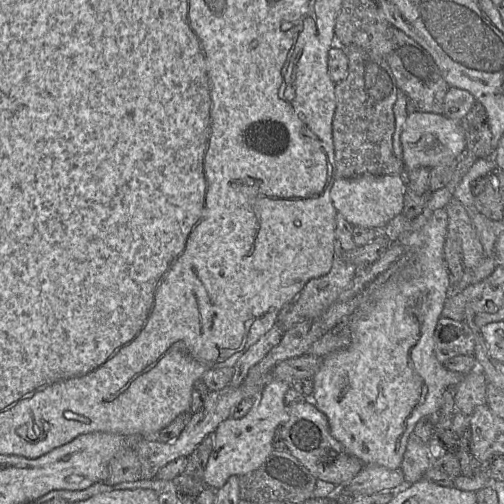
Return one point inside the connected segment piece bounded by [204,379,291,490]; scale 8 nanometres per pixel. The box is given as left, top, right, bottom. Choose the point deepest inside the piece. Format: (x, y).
(241, 446)

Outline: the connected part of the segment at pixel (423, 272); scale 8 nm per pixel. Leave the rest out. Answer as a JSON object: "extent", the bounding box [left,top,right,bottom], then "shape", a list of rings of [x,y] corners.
{"extent":[306,208,465,470],"shape":[[[445,208],[433,211],[431,217],[419,231],[410,231],[410,222],[402,213],[395,216],[381,231],[390,242],[401,241],[412,255],[412,262],[401,268],[383,285],[379,286],[368,299],[362,303],[356,311],[347,319],[350,335],[350,344],[347,348],[338,350],[323,357],[320,369],[313,377],[313,394],[306,396],[306,401],[313,404],[328,419],[331,435],[341,443],[344,450],[360,459],[366,465],[379,465],[391,470],[400,468],[403,454],[410,435],[413,433],[416,423],[424,416],[436,415],[441,408],[441,396],[448,386],[456,386],[465,374],[453,372],[444,367],[434,354],[434,331],[437,321],[442,316],[442,310],[446,299],[449,297],[450,275],[444,260],[444,244],[447,234],[448,215]]]}

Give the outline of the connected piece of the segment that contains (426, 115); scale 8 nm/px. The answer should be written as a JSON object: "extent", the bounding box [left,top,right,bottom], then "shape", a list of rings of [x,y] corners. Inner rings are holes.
{"extent":[400,111,466,171],"shape":[[[414,111],[408,114],[400,141],[403,149],[402,160],[406,171],[420,166],[433,168],[450,164],[466,149],[461,121],[432,112]]]}

